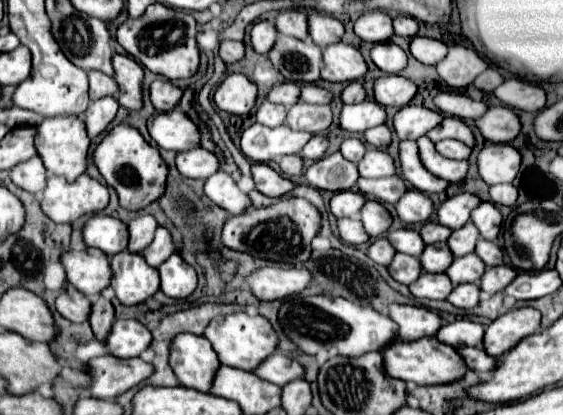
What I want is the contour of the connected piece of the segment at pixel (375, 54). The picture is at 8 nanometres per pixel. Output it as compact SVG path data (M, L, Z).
M392 42L376 44L372 48L372 60L382 72L388 72L388 74L398 74L400 70L406 68L406 62L408 62L406 52Z

